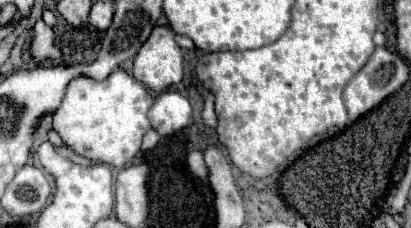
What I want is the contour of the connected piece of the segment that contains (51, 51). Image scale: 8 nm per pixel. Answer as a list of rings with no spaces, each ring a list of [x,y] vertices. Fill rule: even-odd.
[[[37,19],[33,27],[29,53],[37,63],[45,63],[49,59],[51,65],[63,65],[63,53],[59,47],[55,47],[55,33],[43,23],[43,19]]]

